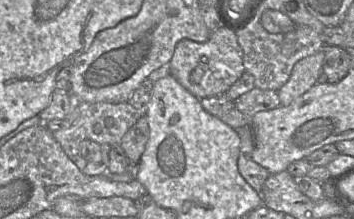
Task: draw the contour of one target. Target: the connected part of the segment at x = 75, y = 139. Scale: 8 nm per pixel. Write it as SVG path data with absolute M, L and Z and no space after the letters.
M147 78L125 102L74 103L71 111L63 120L62 128L52 132L53 137L69 158L80 154L81 142L84 140L92 140L99 145L119 145L125 133L139 118L145 116L152 95L152 87L153 82Z

